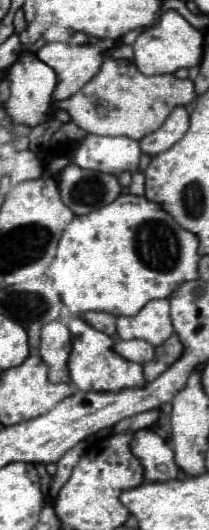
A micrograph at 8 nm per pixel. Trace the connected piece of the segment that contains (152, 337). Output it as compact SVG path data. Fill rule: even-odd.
M150 300L136 316L118 316L116 322L116 334L122 340L140 338L152 346L160 346L172 332L168 300Z

